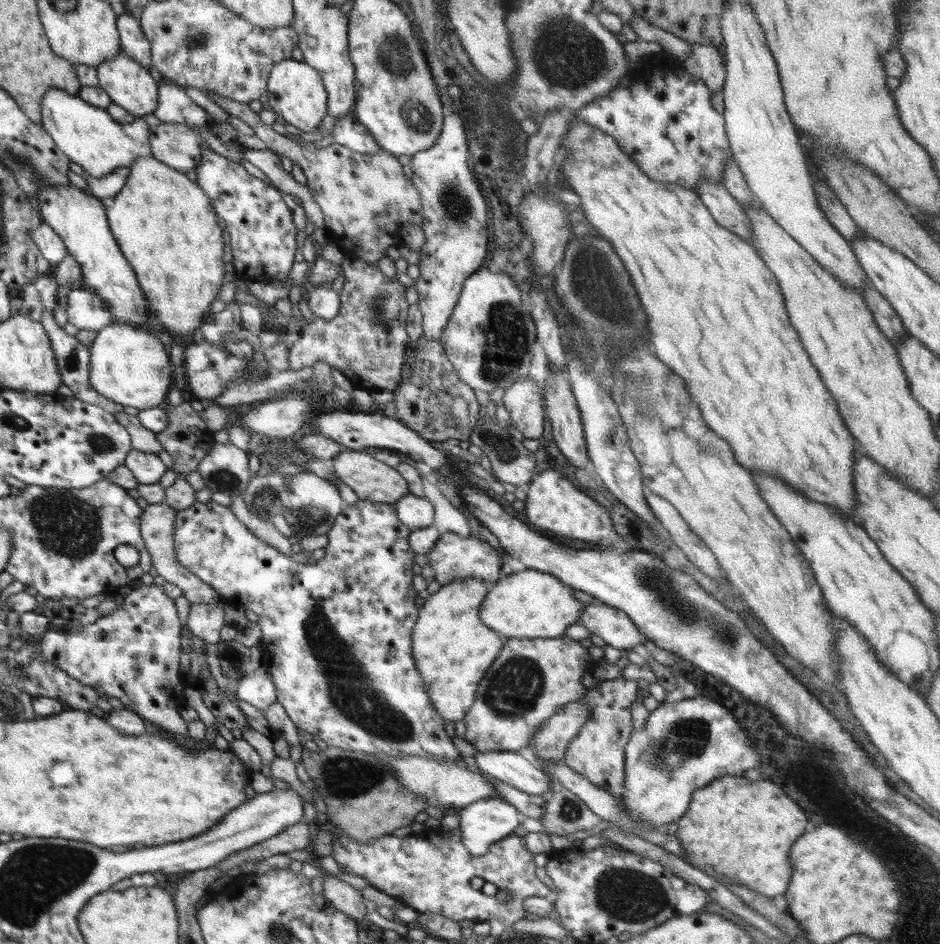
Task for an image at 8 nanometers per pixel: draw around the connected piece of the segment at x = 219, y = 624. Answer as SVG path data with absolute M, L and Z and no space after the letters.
M191 603L188 614L188 629L208 644L221 641L220 632L224 628L224 604Z

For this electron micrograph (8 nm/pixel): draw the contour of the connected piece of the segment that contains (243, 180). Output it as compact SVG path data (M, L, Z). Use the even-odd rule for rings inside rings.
M208 145L202 147L202 159L197 167L200 187L210 199L221 224L230 234L232 264L235 279L258 281L287 281L294 262L296 262L296 233L292 204L276 187L249 174L240 163L228 160L214 153Z

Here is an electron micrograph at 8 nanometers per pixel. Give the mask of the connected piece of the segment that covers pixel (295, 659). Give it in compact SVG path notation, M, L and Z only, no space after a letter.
M212 499L208 502L196 501L188 508L177 511L174 521L174 552L177 561L190 569L202 582L209 584L214 588L219 595L226 598L234 598L236 604L245 610L251 610L258 615L258 627L262 634L260 649L266 650L272 654L272 664L267 670L272 677L272 683L276 687L277 702L285 708L289 719L297 726L298 729L306 730L313 736L318 736L320 740L324 740L326 744L347 749L360 750L362 752L384 753L386 756L394 756L394 758L408 758L408 756L420 756L426 760L434 760L434 762L456 762L456 764L464 764L466 768L479 772L486 781L491 782L495 788L495 793L498 797L506 802L514 805L524 816L537 818L541 820L544 814L544 807L547 801L542 798L542 795L531 795L527 792L522 792L492 775L488 775L482 769L476 767L473 758L464 758L454 747L452 738L447 733L446 722L438 714L438 711L433 707L428 693L426 693L426 683L422 681L419 672L416 670L414 659L412 659L412 632L418 620L419 608L414 603L418 592L412 586L412 577L415 575L412 572L414 566L415 552L408 544L408 535L411 528L400 522L400 519L395 513L395 508L392 504L386 503L371 503L370 501L359 500L352 505L345 505L342 512L336 517L334 524L327 532L328 544L325 546L325 556L318 560L316 564L296 563L286 556L283 552L278 552L276 548L266 544L260 540L253 532L250 532L240 520L238 520L232 509L222 504L218 504Z

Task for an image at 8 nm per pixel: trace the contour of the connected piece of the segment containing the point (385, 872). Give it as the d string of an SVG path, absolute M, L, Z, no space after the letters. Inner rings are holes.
M439 827L438 829L427 829L420 834L410 834L406 837L395 837L394 835L381 836L367 842L358 842L350 836L337 836L333 840L332 858L348 874L357 874L366 878L374 888L381 890L402 902L404 906L410 907L419 913L437 912L450 920L459 921L462 924L471 922L489 922L492 919L500 920L506 928L510 928L513 922L530 917L524 909L524 900L529 896L552 897L550 888L536 877L534 871L534 854L526 850L524 839L516 835L508 835L490 845L482 856L473 855L461 841L459 827L449 830ZM474 876L484 878L485 882L496 884L497 888L508 888L513 893L508 902L498 900L496 895L488 896L481 890L475 890L470 886L470 880Z

